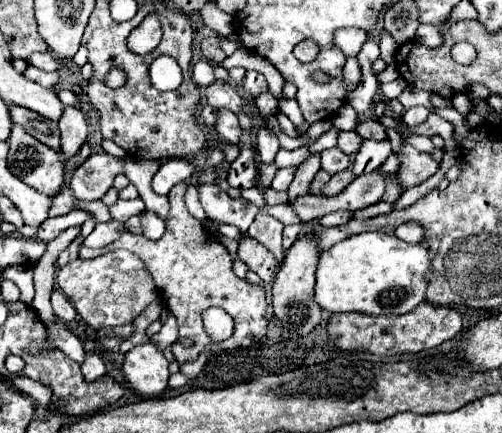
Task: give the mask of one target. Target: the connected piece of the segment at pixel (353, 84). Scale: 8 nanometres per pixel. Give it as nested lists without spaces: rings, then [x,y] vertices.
[[[347,58],[347,64],[343,68],[343,82],[345,82],[345,90],[351,92],[357,88],[361,80],[361,68],[359,68],[359,62],[357,58]]]

